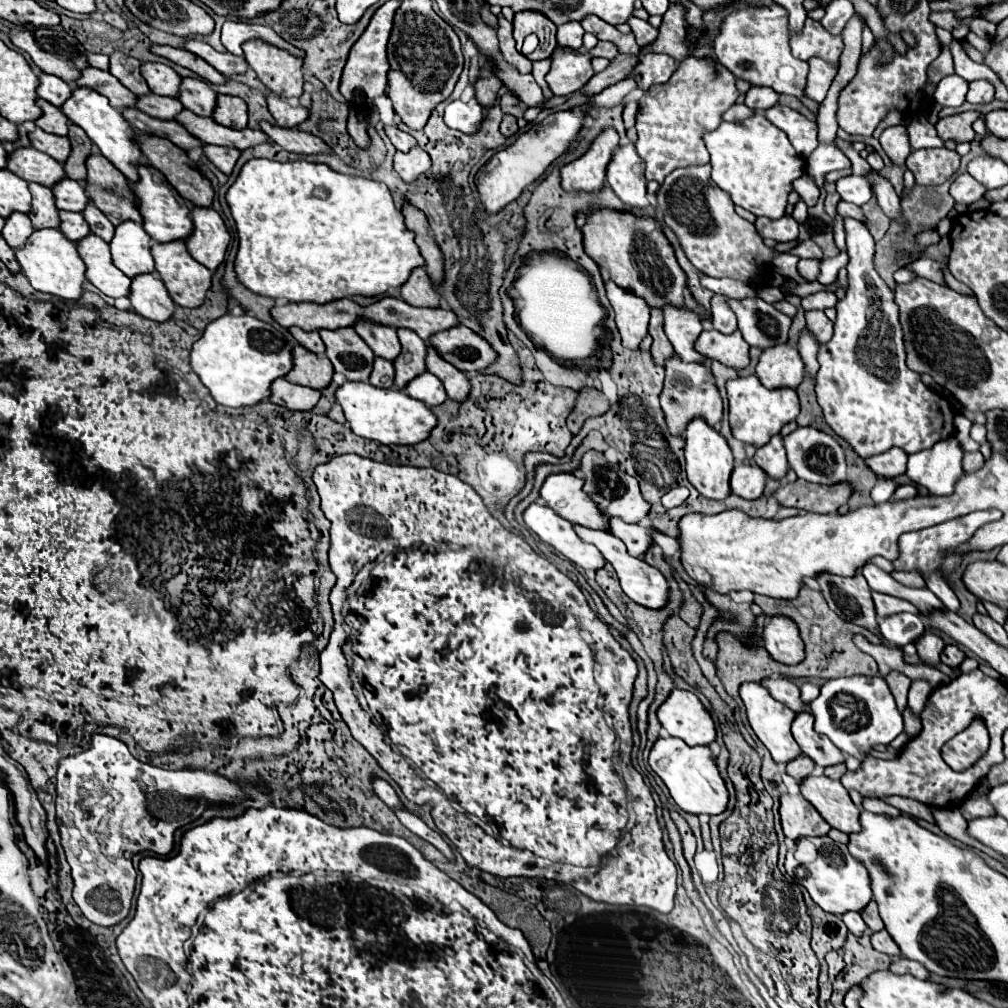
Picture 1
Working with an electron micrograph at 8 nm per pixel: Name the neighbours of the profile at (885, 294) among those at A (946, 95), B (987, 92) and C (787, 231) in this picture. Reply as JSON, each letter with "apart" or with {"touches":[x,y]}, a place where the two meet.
{"A":"apart","B":"apart","C":"apart"}

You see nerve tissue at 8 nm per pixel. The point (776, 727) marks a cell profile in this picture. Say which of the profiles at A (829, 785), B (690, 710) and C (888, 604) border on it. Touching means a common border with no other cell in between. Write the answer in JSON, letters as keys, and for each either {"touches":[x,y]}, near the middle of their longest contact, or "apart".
{"A":"apart","B":"apart","C":"apart"}

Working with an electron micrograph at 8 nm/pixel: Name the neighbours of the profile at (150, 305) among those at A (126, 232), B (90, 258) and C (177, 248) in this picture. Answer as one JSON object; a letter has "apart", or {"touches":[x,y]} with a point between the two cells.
{"A":{"touches":[142,273]},"B":{"touches":[129,286]},"C":{"touches":[165,287]}}

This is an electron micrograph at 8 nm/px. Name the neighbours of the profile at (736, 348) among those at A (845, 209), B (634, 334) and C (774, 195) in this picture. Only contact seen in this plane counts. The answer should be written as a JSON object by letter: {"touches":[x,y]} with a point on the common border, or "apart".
{"A":"apart","B":"apart","C":"apart"}

